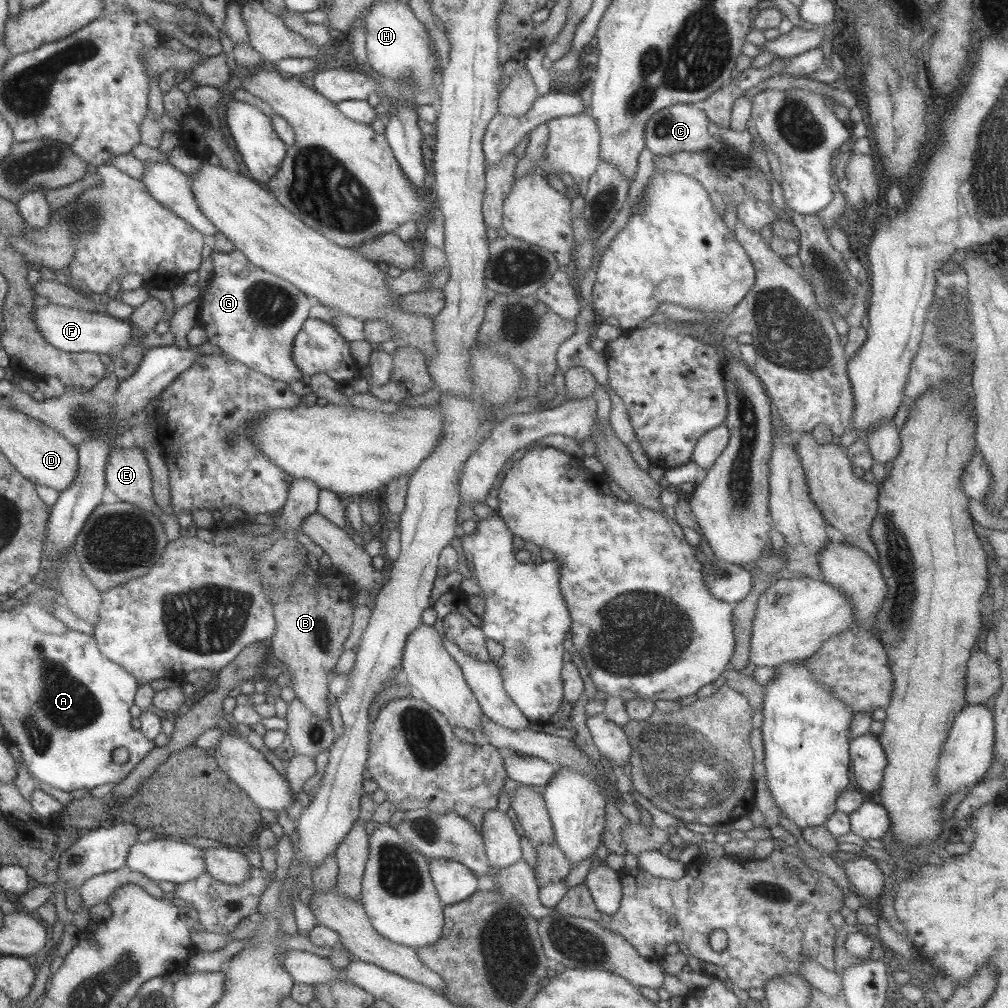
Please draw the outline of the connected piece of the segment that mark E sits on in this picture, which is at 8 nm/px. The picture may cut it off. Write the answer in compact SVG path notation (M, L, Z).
M121 447L108 454L104 470L106 488L123 501L145 511L157 508L152 497L152 477L143 451Z

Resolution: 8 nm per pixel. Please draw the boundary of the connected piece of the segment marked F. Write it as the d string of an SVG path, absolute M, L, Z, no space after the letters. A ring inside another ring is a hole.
M53 304L33 308L33 321L42 338L57 351L79 353L91 352L95 355L116 353L133 337L128 319L117 319L104 311L87 312L81 309L69 308Z

